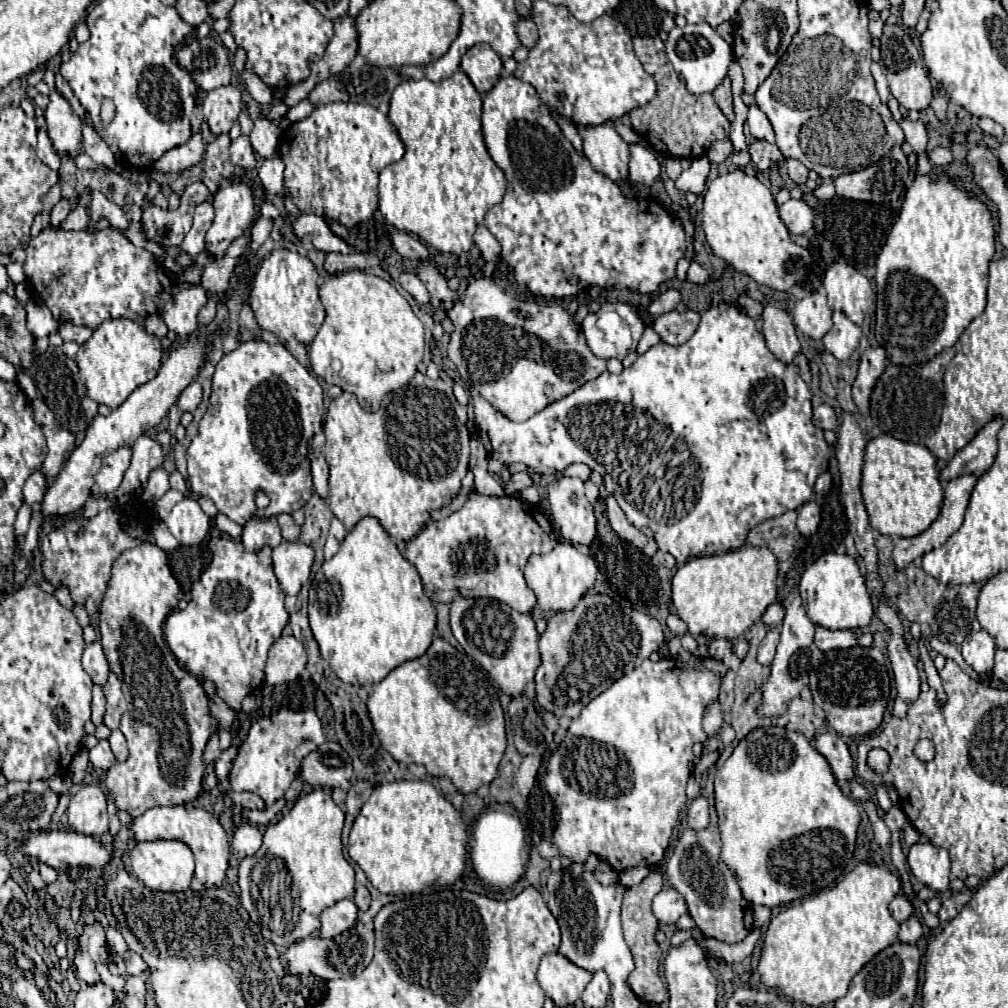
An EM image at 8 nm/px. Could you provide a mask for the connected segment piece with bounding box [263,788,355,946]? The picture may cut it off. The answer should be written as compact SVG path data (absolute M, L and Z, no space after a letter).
M313 788L295 802L289 814L271 824L263 834L263 848L287 866L287 874L291 874L291 890L299 894L299 902L295 902L295 906L299 906L299 914L295 914L295 922L291 922L291 926L287 926L287 934L283 934L283 946L311 936L319 930L319 916L325 908L343 898L353 898L355 894L355 872L341 852L343 820L345 814L331 800L331 792Z

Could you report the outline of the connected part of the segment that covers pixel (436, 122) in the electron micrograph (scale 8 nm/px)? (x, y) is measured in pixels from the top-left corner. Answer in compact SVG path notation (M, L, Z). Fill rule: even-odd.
M465 72L439 82L405 80L393 90L389 120L403 140L405 156L379 174L379 212L397 230L419 236L439 252L467 252L475 228L507 188L483 142L481 94Z

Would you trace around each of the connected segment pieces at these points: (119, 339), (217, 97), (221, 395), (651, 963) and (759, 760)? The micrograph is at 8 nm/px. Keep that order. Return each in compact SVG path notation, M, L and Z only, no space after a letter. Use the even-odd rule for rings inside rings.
M115 318L103 322L93 332L93 336L79 346L75 360L79 366L79 376L85 382L87 396L93 398L97 404L105 404L113 410L121 406L135 388L157 376L161 356L161 342L155 336L147 334L141 324L127 318Z
M235 84L219 86L207 92L203 100L205 122L209 124L209 130L213 134L227 134L237 122L241 110L243 110L241 90Z
M249 340L249 342L241 342L233 352L225 354L217 366L215 366L215 374L213 374L213 392L209 398L209 408L205 412L205 416L199 422L199 434L193 438L189 450L187 450L187 470L191 476L191 488L199 494L205 496L209 500L213 500L213 504L217 506L217 510L221 514L225 514L229 520L233 520L235 524L247 524L247 520L251 518L261 518L261 516L277 516L277 514L291 514L299 508L303 508L311 494L313 494L313 480L311 480L311 462L309 462L309 442L313 438L313 434L317 434L321 430L321 422L323 422L323 388L317 382L317 378L313 374L307 372L307 368L303 368L297 358L283 346L283 344L267 344L263 340ZM263 490L269 498L271 504L265 510L259 510L253 502L255 492Z
M651 872L649 876L645 876L641 880L641 884L631 886L625 890L623 896L623 906L621 906L621 922L623 922L623 934L625 934L625 942L635 958L635 970L629 976L629 986L631 990L637 994L637 998L641 1002L647 1004L663 1004L667 1002L667 988L661 982L659 976L659 960L661 960L661 948L655 942L655 932L659 930L659 922L651 912L651 900L657 892L661 892L663 886L663 878L659 872Z
M779 726L751 730L715 774L715 810L721 832L721 858L735 872L743 898L775 908L831 886L853 856L859 806L843 794L827 760L801 732Z

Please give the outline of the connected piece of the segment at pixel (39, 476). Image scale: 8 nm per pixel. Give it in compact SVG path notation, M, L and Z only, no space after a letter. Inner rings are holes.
M35 470L25 486L23 486L23 494L25 494L25 504L35 504L35 502L41 502L43 496L45 496L45 474L43 470Z

